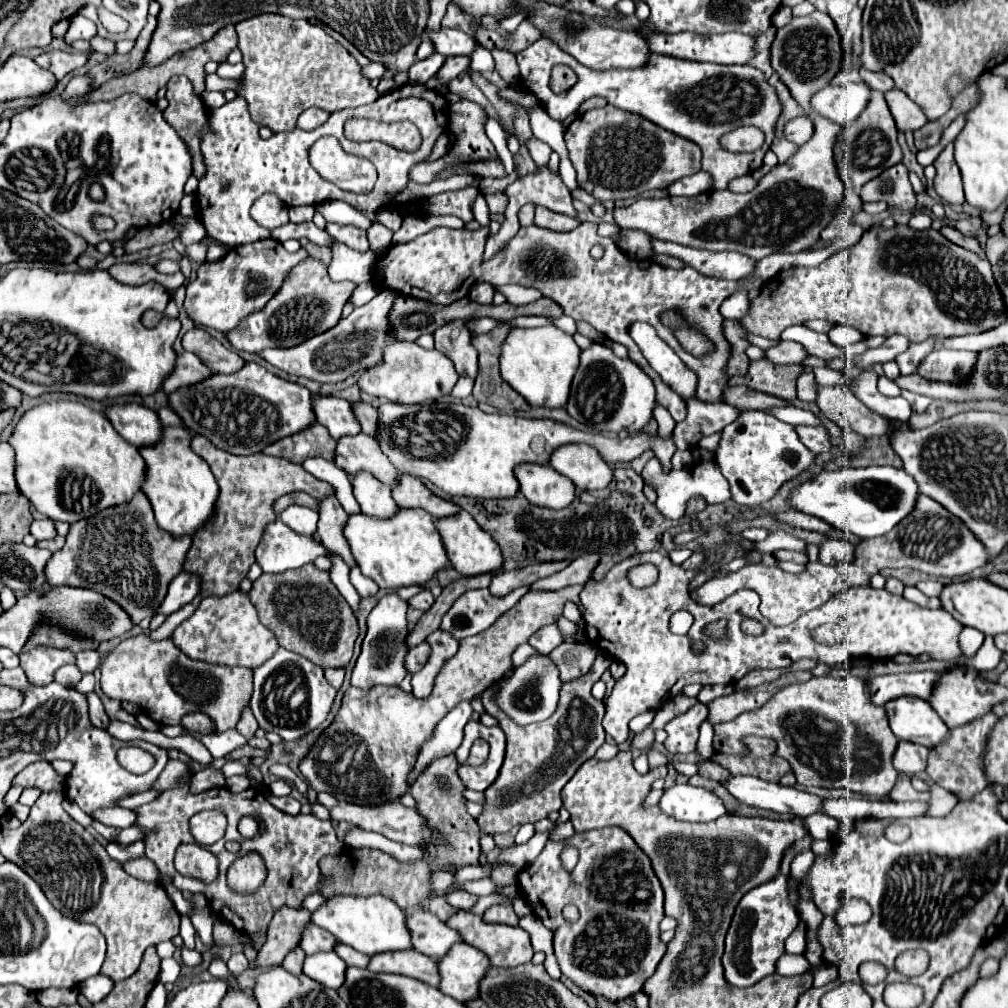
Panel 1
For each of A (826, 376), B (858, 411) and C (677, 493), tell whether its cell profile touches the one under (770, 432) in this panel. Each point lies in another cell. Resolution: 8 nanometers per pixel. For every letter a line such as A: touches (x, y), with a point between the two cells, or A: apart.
A: apart
B: apart
C: touches (723, 477)

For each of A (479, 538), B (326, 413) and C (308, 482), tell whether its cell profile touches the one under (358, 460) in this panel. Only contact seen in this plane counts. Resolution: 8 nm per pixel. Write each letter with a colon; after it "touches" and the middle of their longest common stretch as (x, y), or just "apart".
A: apart
B: touches (348, 435)
C: apart

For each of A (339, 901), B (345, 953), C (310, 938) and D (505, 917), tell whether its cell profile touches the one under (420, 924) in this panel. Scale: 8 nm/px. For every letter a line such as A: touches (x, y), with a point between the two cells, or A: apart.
A: touches (407, 930)
B: apart
C: apart
D: apart

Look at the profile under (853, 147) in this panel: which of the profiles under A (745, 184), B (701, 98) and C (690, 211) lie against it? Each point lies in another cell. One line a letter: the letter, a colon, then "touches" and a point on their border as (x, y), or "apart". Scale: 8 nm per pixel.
A: apart
B: apart
C: touches (833, 153)

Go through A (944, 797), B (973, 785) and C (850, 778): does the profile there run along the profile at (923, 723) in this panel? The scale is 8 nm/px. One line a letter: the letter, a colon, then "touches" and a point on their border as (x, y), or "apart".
A: apart
B: touches (940, 741)
C: touches (889, 724)

